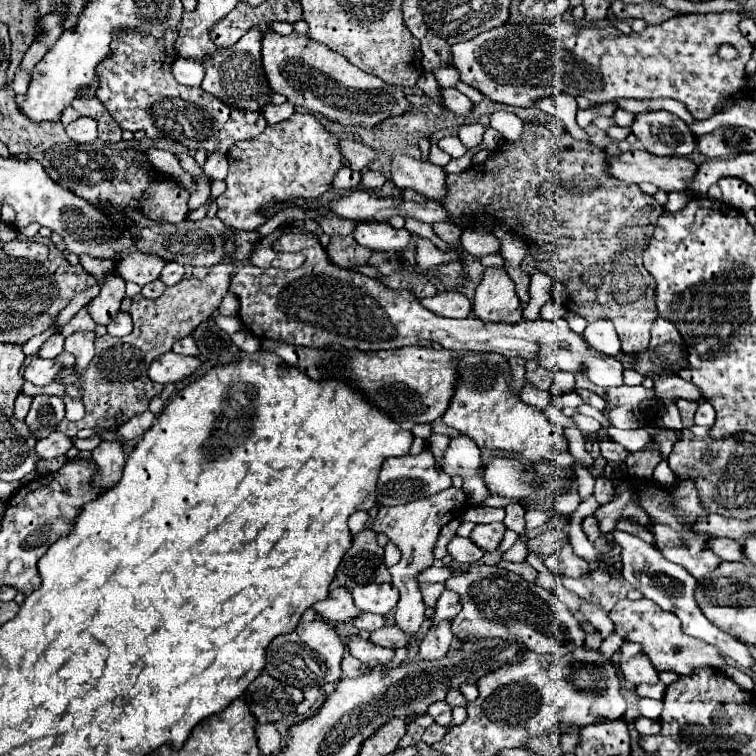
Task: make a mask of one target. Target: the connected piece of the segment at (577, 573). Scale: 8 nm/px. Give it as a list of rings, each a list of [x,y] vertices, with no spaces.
[[[571,546],[561,548],[559,552],[545,558],[545,566],[557,576],[557,578],[575,578],[583,580],[589,574],[589,564],[573,554]]]

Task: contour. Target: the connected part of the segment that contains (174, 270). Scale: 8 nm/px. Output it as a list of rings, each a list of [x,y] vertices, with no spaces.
[[[169,262],[169,264],[163,268],[163,272],[161,272],[159,278],[161,278],[167,286],[173,286],[173,284],[177,284],[179,280],[183,280],[183,276],[185,276],[185,268],[183,268],[181,264]]]

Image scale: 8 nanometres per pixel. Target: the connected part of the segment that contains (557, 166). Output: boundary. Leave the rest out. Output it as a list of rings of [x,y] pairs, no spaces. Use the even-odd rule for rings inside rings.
[[[541,124],[541,126],[525,126],[521,142],[503,142],[503,144],[491,154],[491,158],[489,158],[487,162],[477,164],[477,166],[471,166],[471,168],[465,170],[463,174],[449,174],[449,176],[447,176],[447,188],[449,188],[447,196],[445,196],[443,200],[439,200],[439,202],[449,210],[449,214],[465,218],[465,222],[461,222],[461,226],[469,226],[469,228],[471,228],[471,226],[477,222],[477,220],[475,220],[477,210],[481,210],[481,212],[485,212],[485,214],[491,214],[493,220],[499,220],[501,224],[505,224],[511,232],[515,232],[515,234],[521,236],[523,240],[529,242],[529,238],[531,238],[531,240],[537,240],[537,242],[545,242],[545,250],[549,252],[549,258],[547,258],[547,254],[541,254],[541,256],[537,258],[537,262],[535,262],[531,256],[525,256],[523,268],[525,268],[529,274],[533,274],[535,268],[541,268],[541,270],[545,270],[545,272],[551,276],[551,280],[553,280],[553,290],[551,290],[551,294],[553,294],[553,300],[555,300],[561,308],[567,308],[569,312],[583,316],[587,322],[593,322],[593,320],[597,320],[597,318],[609,318],[609,320],[615,324],[615,330],[617,330],[617,334],[619,334],[621,348],[623,348],[625,354],[639,354],[639,352],[645,352],[645,350],[649,348],[649,338],[651,338],[649,332],[651,332],[651,326],[653,326],[655,318],[659,316],[659,314],[657,314],[657,306],[655,306],[655,298],[653,298],[653,294],[655,294],[655,282],[645,282],[645,278],[631,282],[631,276],[637,274],[637,272],[631,272],[631,268],[639,270],[637,264],[631,262],[631,250],[645,250],[645,248],[647,248],[647,242],[651,240],[651,234],[653,234],[653,228],[655,228],[655,222],[657,222],[657,218],[663,214],[663,206],[661,206],[653,196],[641,192],[641,188],[639,188],[637,184],[627,184],[627,182],[621,182],[621,180],[613,178],[613,176],[609,174],[609,166],[607,166],[603,148],[597,148],[597,146],[593,146],[593,144],[589,144],[589,142],[579,142],[579,140],[571,138],[567,132],[565,132],[565,134],[549,134],[549,128],[543,126],[543,124]]]

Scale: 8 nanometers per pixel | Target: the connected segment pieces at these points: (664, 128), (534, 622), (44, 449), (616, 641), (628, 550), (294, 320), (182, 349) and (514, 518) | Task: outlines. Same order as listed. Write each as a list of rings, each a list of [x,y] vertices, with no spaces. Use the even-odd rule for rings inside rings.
[[[667,110],[635,114],[631,132],[651,154],[689,156],[695,148],[695,136],[689,126]]]
[[[473,564],[469,568],[449,570],[451,578],[445,582],[445,588],[457,592],[463,606],[459,616],[451,622],[451,632],[455,638],[507,638],[513,642],[521,642],[525,648],[537,650],[539,654],[557,656],[565,656],[567,652],[583,644],[585,634],[577,618],[553,592],[529,584],[519,574],[513,574],[499,566]]]
[[[53,432],[53,434],[49,434],[49,438],[43,438],[37,442],[35,452],[39,454],[39,458],[51,460],[51,458],[63,456],[69,448],[71,448],[71,438],[67,438],[61,432]]]
[[[611,634],[609,638],[605,638],[603,644],[601,644],[601,648],[599,648],[601,654],[605,656],[605,660],[609,660],[609,658],[619,650],[619,646],[621,646],[623,642],[625,642],[625,640],[623,640],[621,636],[617,636],[617,634]]]
[[[613,528],[613,530],[611,530],[611,538],[621,546],[621,564],[623,564],[621,574],[623,574],[623,578],[625,578],[633,588],[637,588],[639,592],[643,592],[643,596],[649,598],[649,600],[653,600],[661,610],[673,612],[673,614],[681,620],[685,634],[695,636],[695,638],[703,638],[705,642],[709,642],[709,644],[713,644],[713,646],[719,646],[721,654],[725,654],[727,658],[733,658],[733,660],[737,662],[737,666],[749,668],[749,666],[745,666],[745,652],[743,652],[745,646],[741,646],[731,634],[725,634],[723,630],[719,630],[717,626],[713,626],[713,624],[705,618],[705,614],[701,612],[701,608],[697,606],[697,602],[695,602],[695,590],[697,590],[699,584],[697,584],[697,580],[695,580],[687,570],[683,570],[683,568],[677,566],[677,564],[667,562],[667,560],[661,556],[661,552],[657,552],[655,546],[639,540],[637,536],[633,536],[633,534],[629,534],[629,532],[623,532],[623,530]]]
[[[281,226],[281,236],[271,246],[275,252],[299,252],[305,256],[305,262],[295,270],[283,270],[283,268],[257,268],[257,266],[243,266],[233,278],[231,278],[231,292],[237,294],[241,302],[239,318],[245,324],[249,332],[253,332],[257,338],[275,338],[297,346],[313,346],[313,348],[345,348],[345,350],[387,350],[387,348],[403,348],[413,346],[419,340],[431,340],[441,344],[447,350],[477,350],[477,352],[497,352],[511,356],[523,356],[525,360],[537,356],[541,366],[559,372],[587,372],[589,380],[597,386],[621,386],[623,384],[623,366],[617,358],[599,354],[597,350],[589,348],[587,342],[575,334],[567,320],[533,320],[533,322],[519,322],[519,324],[495,324],[495,322],[483,322],[479,318],[463,318],[463,320],[451,320],[435,316],[433,312],[425,310],[417,296],[411,290],[391,290],[385,284],[377,282],[375,278],[369,278],[365,274],[343,270],[335,266],[329,258],[325,248],[321,246],[319,238],[309,232],[303,226]]]
[[[185,336],[185,338],[177,340],[177,342],[173,344],[173,352],[177,352],[177,354],[191,354],[191,356],[199,356],[199,350],[197,350],[197,346],[195,346],[195,342],[193,342],[193,338],[191,338],[191,336]]]
[[[507,504],[507,506],[505,506],[505,520],[503,520],[503,524],[505,524],[509,530],[523,528],[523,526],[525,526],[523,508],[521,508],[519,504]]]

